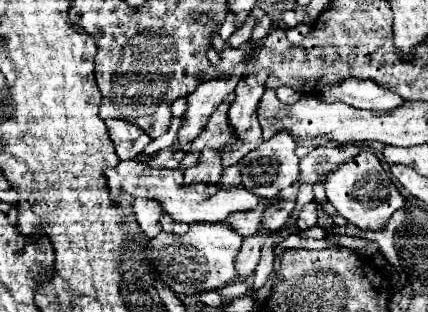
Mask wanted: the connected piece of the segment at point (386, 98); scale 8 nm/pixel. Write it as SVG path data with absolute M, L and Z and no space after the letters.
M346 78L336 86L326 86L324 92L320 94L324 102L344 102L360 110L374 110L374 112L384 112L384 110L394 110L400 106L404 100L394 94L388 88L378 86L372 80L358 80L358 78Z

